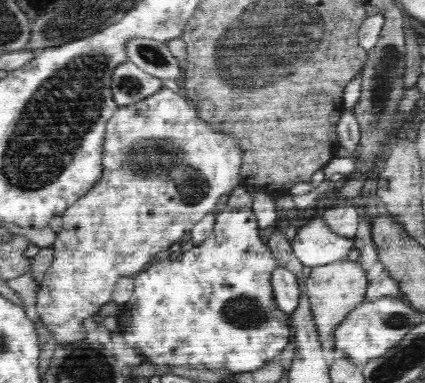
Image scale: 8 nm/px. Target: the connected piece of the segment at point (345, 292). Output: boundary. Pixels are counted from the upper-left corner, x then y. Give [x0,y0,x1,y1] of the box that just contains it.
[306,258,369,355]

